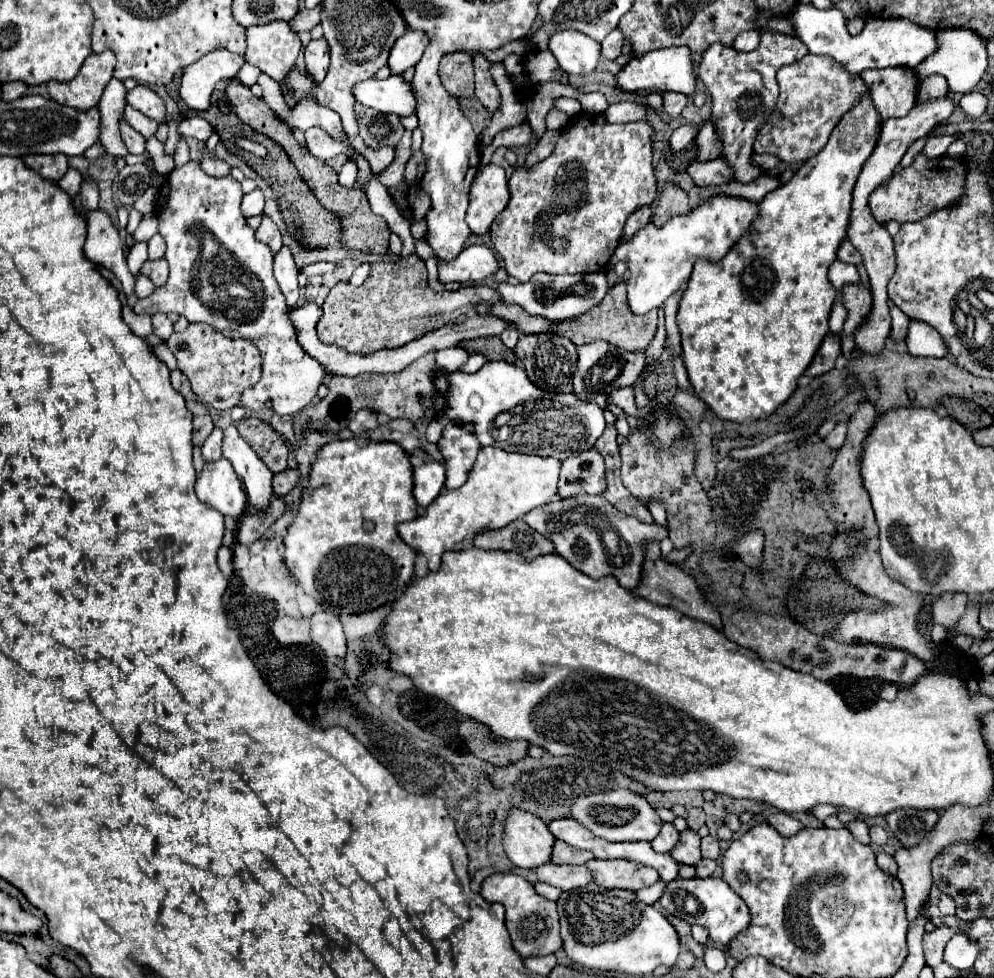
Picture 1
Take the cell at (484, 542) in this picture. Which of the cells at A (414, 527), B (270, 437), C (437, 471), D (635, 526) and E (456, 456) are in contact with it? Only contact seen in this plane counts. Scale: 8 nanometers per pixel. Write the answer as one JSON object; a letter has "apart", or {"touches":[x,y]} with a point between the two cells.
{"A":{"touches":[495,529]},"B":"apart","C":"apart","D":{"touches":[540,533]},"E":"apart"}

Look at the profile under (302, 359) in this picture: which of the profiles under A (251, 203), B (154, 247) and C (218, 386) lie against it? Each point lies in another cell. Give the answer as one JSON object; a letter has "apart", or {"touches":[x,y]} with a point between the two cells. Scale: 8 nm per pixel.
{"A":{"touches":[240,207]},"B":{"touches":[164,242]},"C":{"touches":[236,339]}}

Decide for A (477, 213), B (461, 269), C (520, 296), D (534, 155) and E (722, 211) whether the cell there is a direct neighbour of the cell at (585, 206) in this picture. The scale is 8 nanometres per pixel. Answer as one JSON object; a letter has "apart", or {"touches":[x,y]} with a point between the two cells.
{"A":{"touches":[504,207]},"B":{"touches":[496,255]},"C":{"touches":[562,273]},"D":{"touches":[546,157]},"E":{"touches":[613,252]}}

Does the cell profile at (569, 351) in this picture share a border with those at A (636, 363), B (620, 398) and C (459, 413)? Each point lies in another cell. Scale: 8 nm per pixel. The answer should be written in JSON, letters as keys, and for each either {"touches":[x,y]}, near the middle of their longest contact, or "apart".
{"A":{"touches":[574,369]},"B":"apart","C":{"touches":[541,387]}}

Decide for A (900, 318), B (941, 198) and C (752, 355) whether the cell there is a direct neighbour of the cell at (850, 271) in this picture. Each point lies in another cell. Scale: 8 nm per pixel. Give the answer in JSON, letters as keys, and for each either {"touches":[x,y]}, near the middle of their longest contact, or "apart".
{"A":"apart","B":"apart","C":{"touches":[829,278]}}

